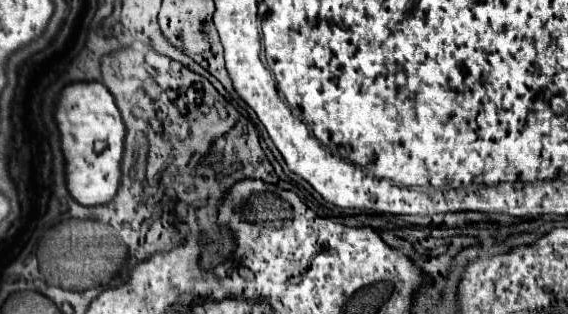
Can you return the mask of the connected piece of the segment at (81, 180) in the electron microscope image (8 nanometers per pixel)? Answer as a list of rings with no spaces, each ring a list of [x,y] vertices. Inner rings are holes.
[[[73,83],[61,93],[57,113],[57,125],[61,129],[61,149],[67,161],[67,189],[87,207],[107,205],[117,195],[121,185],[121,161],[125,151],[127,127],[121,119],[121,111],[109,89],[103,83]],[[103,141],[107,147],[103,153],[95,153],[93,145]]]

